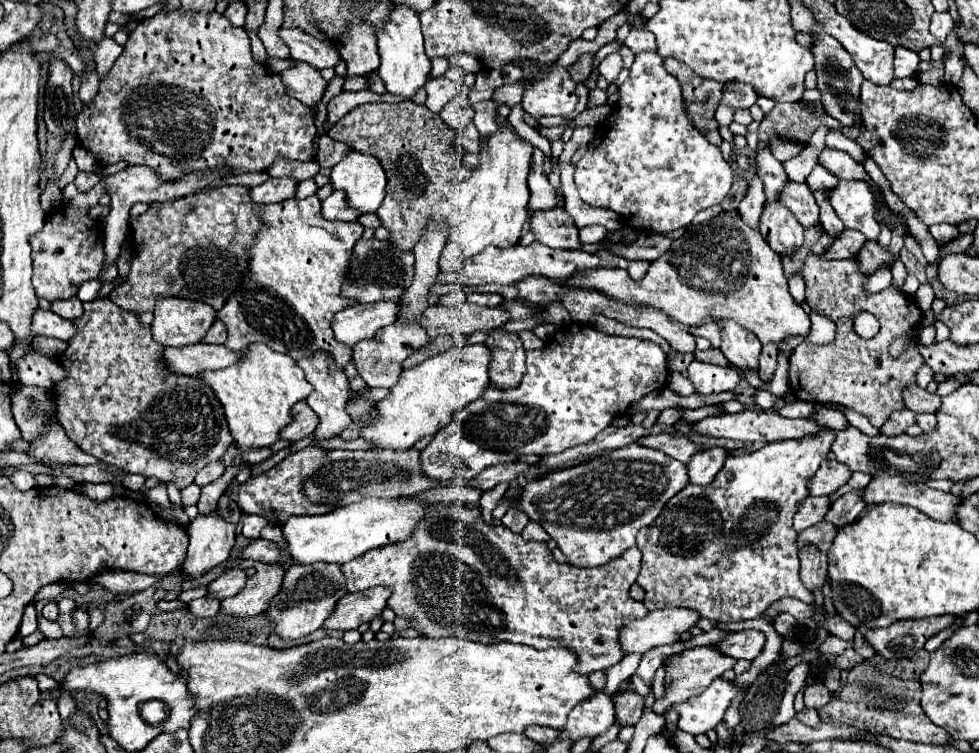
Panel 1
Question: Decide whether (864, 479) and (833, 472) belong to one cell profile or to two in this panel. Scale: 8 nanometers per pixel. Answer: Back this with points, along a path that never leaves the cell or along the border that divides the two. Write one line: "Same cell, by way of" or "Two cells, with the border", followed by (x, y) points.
Two cells, with the border (828, 496), (836, 492), (843, 485), (845, 485), (851, 478), (853, 472)

